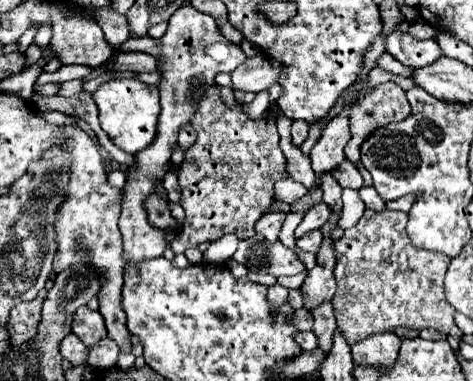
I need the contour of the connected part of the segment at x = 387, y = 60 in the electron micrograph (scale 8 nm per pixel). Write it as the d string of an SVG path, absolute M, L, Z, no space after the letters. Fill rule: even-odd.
M387 52L379 58L379 66L385 68L385 70L389 70L389 72L393 72L393 74L399 74L399 76L407 76L407 74L413 72L413 68L401 66L401 64L399 64L391 54L387 54Z

